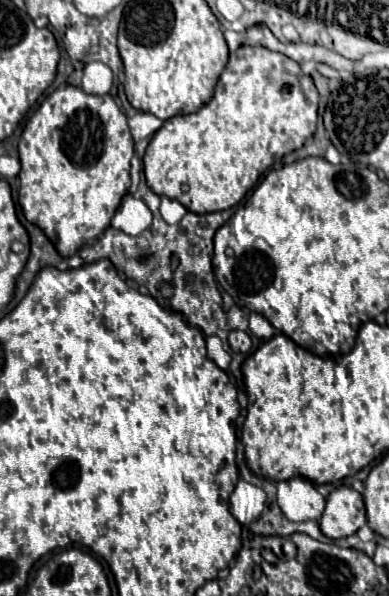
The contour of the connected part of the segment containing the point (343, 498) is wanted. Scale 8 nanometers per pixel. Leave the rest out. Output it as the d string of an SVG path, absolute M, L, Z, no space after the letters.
M350 486L336 488L326 498L326 508L318 524L328 538L352 536L360 526L366 524L366 510L362 496Z

